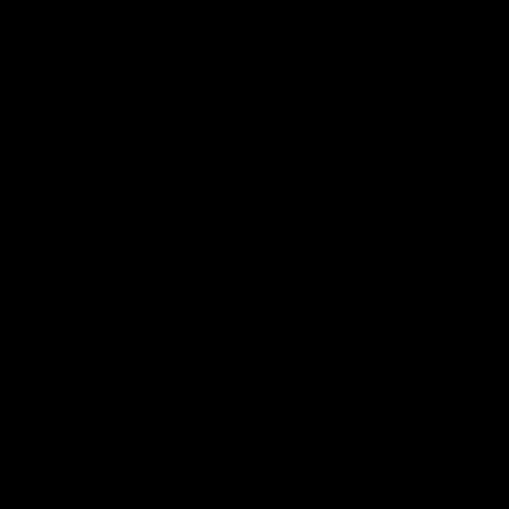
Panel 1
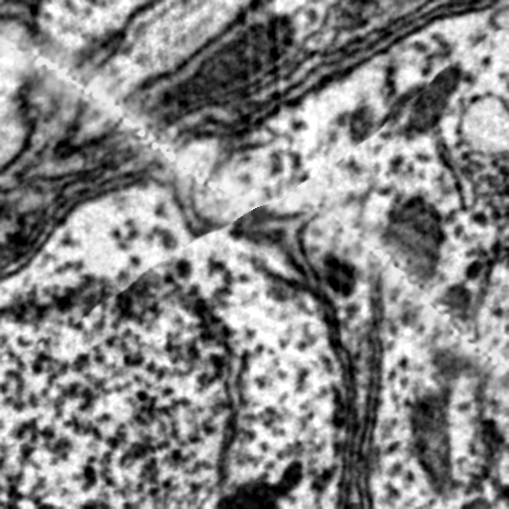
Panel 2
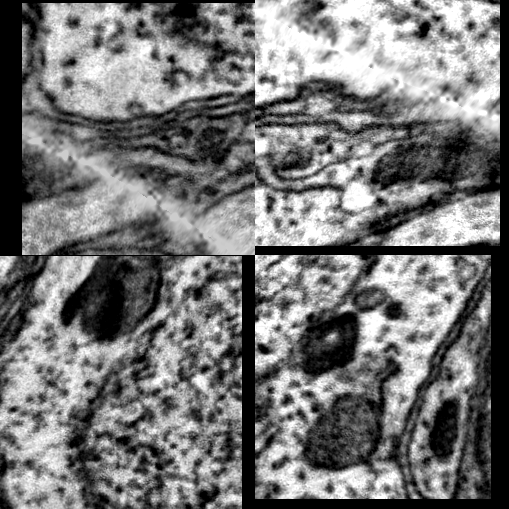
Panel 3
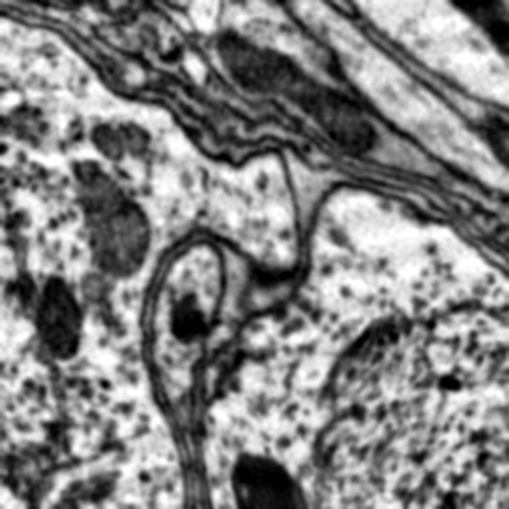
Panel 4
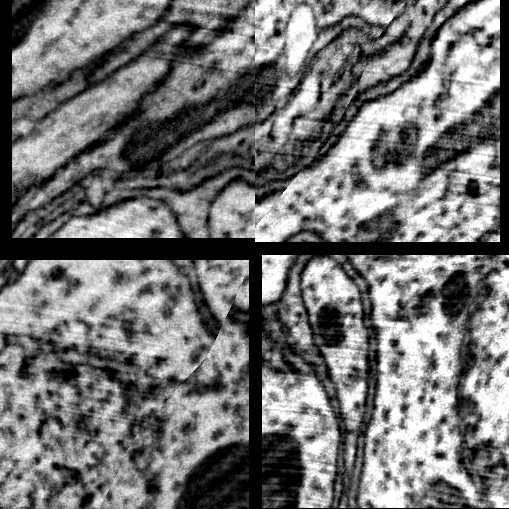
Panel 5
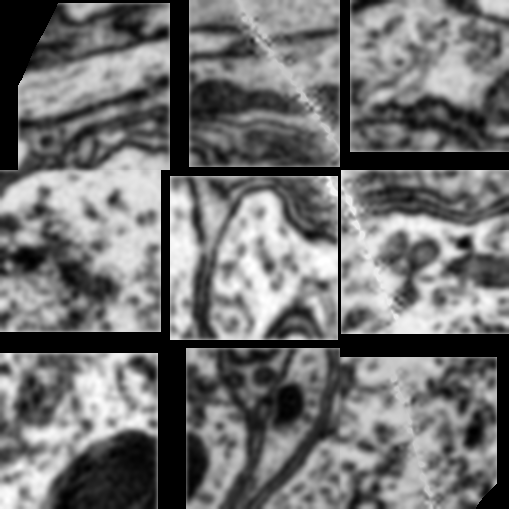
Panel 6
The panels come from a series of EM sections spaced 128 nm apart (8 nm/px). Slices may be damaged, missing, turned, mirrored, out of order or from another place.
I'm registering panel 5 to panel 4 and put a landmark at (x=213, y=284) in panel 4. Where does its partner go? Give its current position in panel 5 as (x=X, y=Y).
(x=305, y=278)

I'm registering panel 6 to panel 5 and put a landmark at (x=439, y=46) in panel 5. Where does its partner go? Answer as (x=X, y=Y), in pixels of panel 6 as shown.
(x=503, y=200)

